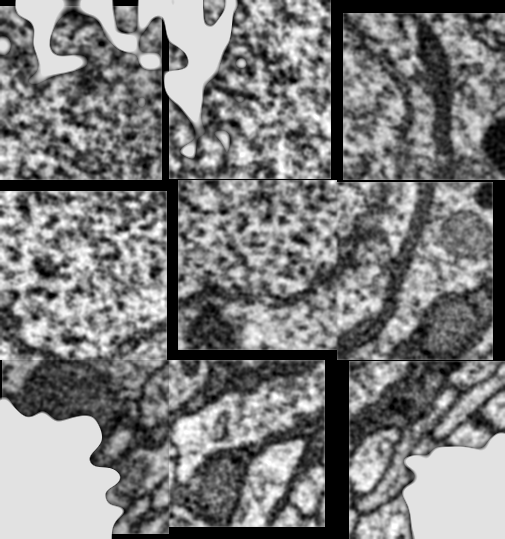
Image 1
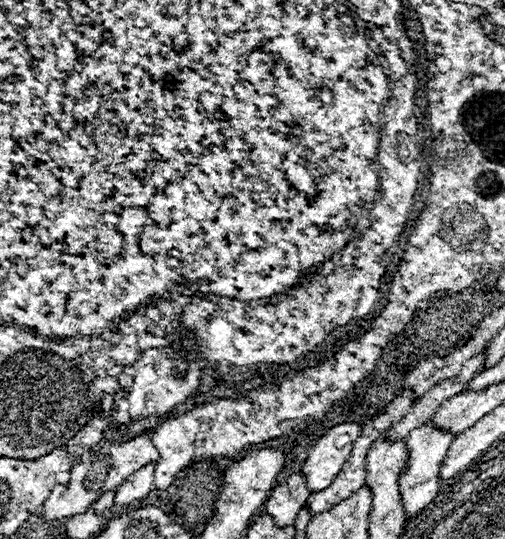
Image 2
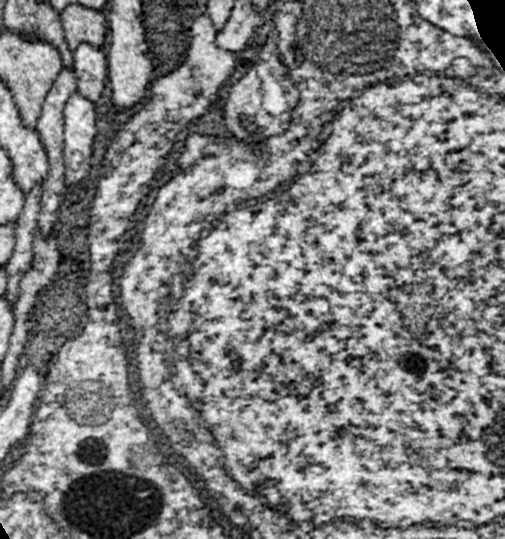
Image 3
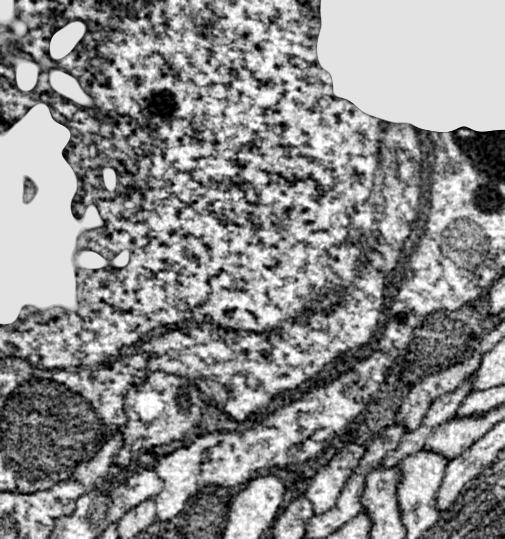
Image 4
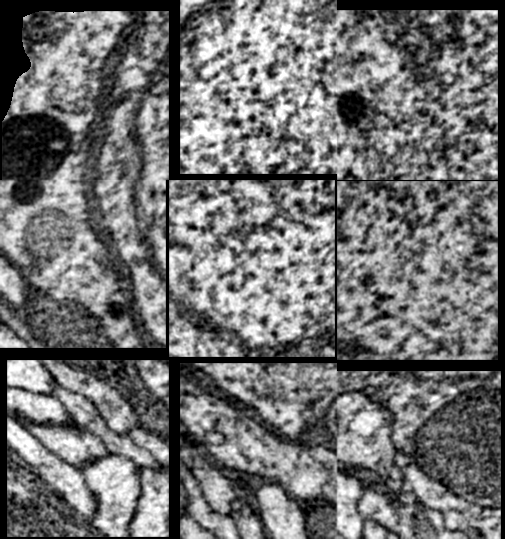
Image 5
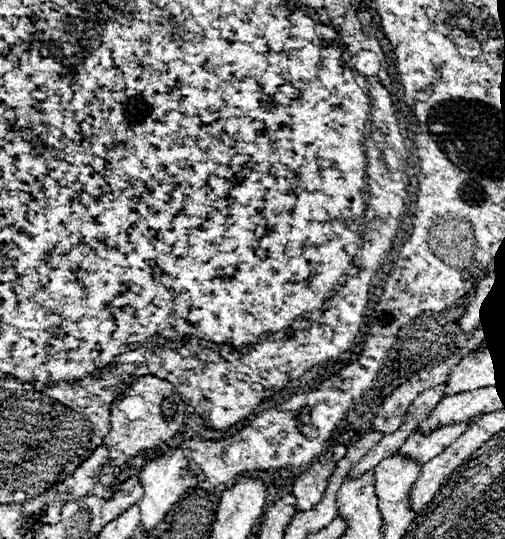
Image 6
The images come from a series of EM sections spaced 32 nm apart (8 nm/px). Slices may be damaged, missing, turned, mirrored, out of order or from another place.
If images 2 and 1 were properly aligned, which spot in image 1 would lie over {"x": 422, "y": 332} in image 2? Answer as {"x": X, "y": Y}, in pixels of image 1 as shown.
{"x": 431, "y": 337}

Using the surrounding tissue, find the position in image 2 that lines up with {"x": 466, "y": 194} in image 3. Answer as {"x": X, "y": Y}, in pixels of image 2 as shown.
{"x": 34, "y": 197}

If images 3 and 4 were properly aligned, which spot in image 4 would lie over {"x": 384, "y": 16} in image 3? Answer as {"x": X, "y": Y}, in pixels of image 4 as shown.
{"x": 7, "y": 421}

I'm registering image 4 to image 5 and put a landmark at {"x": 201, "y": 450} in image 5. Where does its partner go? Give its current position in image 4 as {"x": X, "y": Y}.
{"x": 340, "y": 449}

